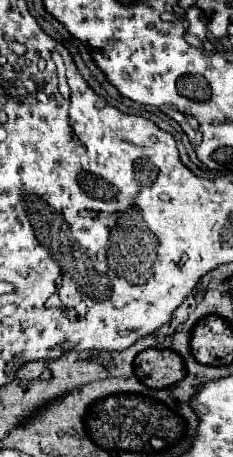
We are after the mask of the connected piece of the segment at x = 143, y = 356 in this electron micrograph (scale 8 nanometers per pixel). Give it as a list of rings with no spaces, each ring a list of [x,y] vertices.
[[[147,349],[135,357],[135,375],[151,389],[167,389],[187,377],[183,359],[169,349]]]

